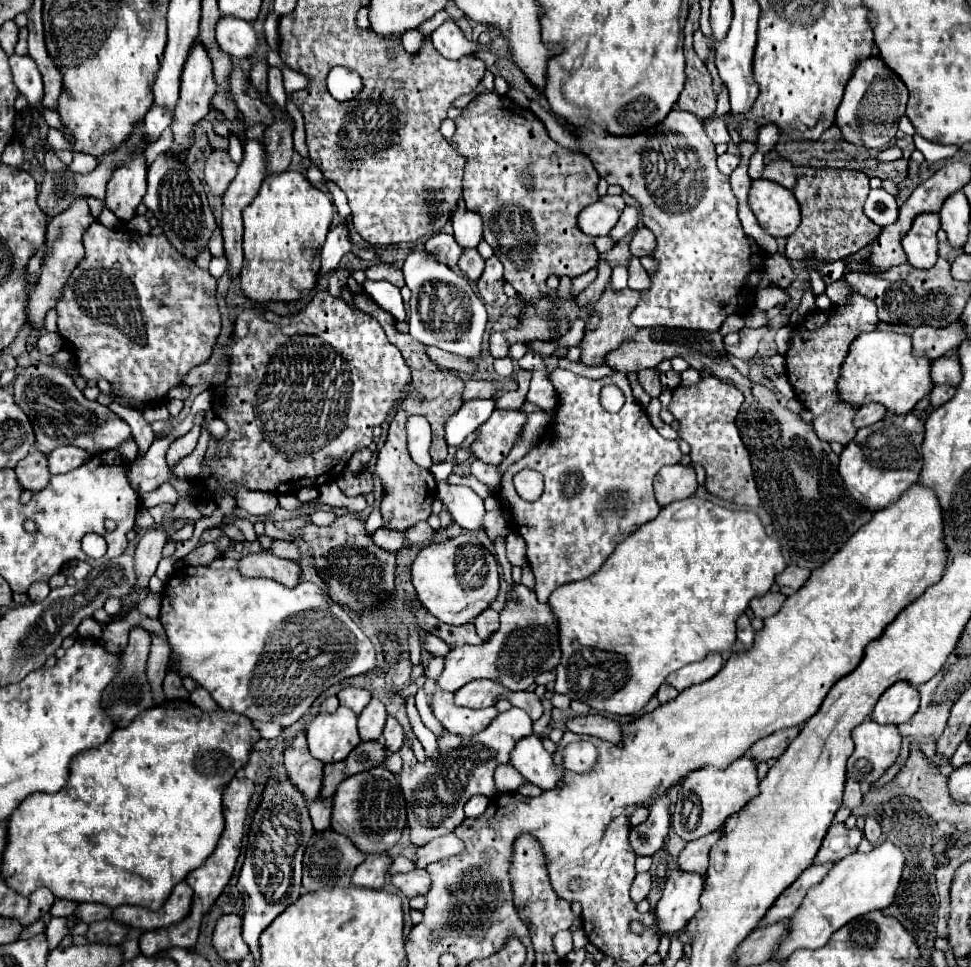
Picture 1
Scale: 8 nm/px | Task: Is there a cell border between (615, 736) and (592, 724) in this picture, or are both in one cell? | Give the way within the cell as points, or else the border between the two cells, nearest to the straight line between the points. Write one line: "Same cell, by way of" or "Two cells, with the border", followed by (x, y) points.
Same cell, by way of (603, 729)

